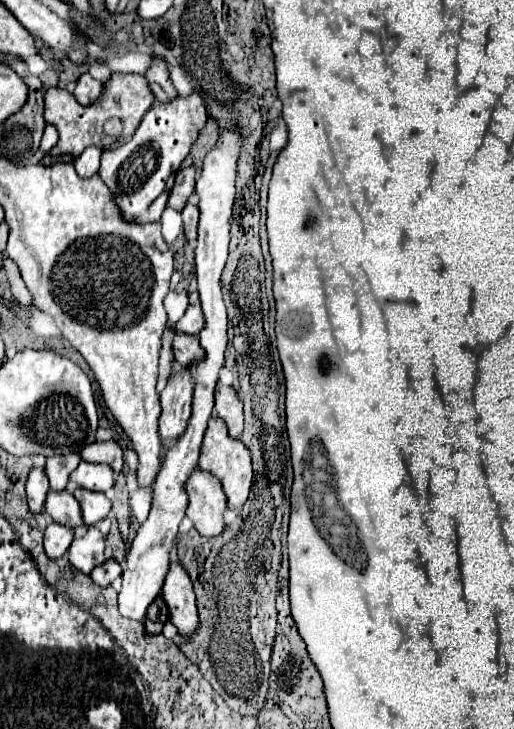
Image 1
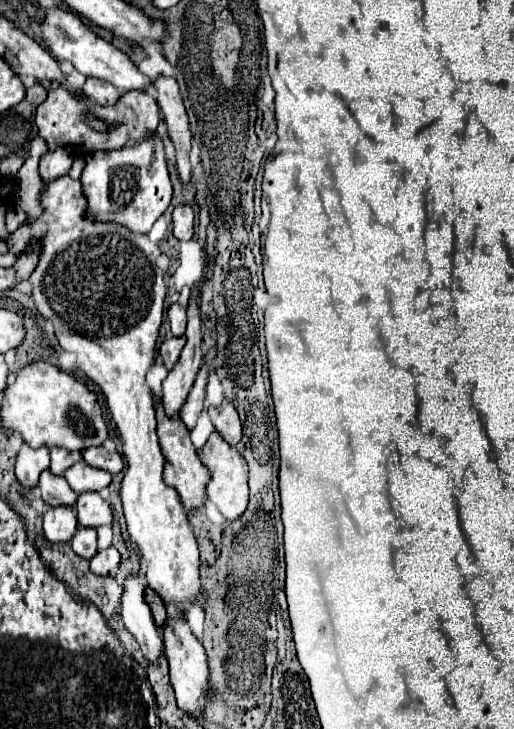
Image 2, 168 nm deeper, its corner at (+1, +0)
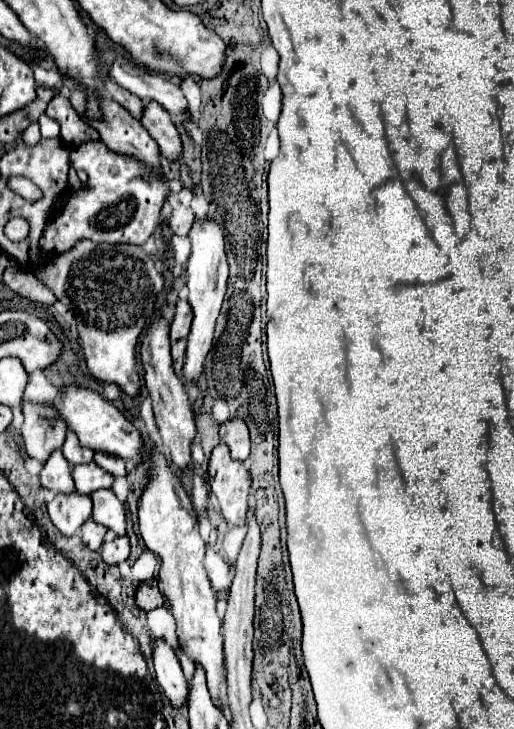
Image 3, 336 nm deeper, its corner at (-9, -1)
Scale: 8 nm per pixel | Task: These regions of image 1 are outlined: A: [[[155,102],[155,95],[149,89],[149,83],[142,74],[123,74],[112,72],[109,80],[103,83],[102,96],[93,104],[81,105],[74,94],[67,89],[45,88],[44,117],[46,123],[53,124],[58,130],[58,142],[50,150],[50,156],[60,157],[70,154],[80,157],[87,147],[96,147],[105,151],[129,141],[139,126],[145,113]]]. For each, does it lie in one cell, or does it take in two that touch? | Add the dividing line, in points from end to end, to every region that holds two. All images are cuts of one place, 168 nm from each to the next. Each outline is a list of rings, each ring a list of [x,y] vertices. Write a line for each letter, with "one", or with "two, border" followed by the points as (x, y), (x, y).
A: one

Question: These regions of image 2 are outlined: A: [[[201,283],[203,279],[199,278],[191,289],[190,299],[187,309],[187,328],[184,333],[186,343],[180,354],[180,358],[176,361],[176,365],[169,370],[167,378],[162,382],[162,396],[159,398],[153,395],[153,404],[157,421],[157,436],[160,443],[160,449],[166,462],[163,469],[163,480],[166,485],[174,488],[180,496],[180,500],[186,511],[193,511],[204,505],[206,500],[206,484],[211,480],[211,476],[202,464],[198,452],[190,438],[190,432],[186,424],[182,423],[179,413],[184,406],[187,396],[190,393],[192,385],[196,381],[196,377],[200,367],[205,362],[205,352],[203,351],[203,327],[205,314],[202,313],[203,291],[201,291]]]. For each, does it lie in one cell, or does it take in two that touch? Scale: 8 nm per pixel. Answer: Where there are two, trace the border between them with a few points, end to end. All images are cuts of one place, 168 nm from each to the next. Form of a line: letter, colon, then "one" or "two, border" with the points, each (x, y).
A: two, border (161, 398), (163, 410), (169, 415), (178, 415)

